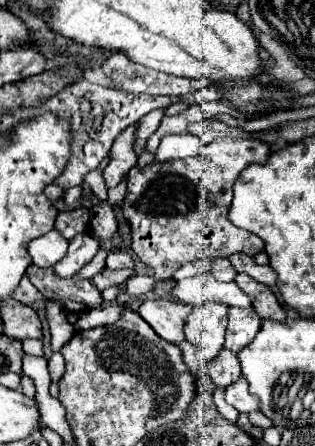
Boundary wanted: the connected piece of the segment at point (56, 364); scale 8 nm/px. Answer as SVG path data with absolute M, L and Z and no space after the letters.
M54 352L52 358L48 360L48 370L50 370L50 376L52 376L52 382L58 382L60 376L64 374L64 358L60 352Z

